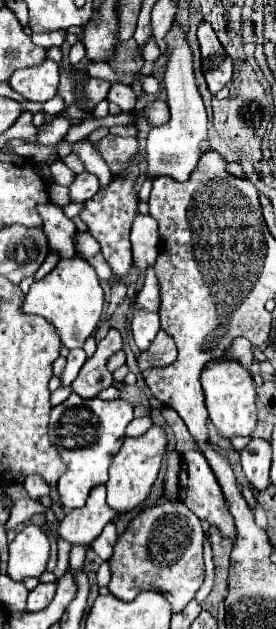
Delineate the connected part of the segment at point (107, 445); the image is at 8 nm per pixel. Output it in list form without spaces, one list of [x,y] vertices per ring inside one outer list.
[[[71,393],[67,401],[51,409],[49,437],[55,449],[59,451],[63,463],[67,465],[67,471],[61,475],[57,483],[63,505],[83,507],[91,489],[107,481],[107,469],[123,445],[125,427],[131,423],[131,419],[133,405],[123,399],[115,401],[103,401],[99,397],[81,399],[79,395]]]

